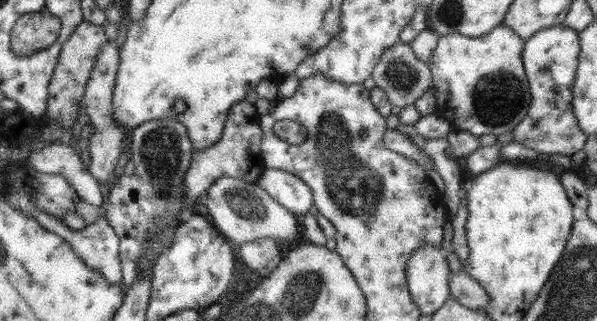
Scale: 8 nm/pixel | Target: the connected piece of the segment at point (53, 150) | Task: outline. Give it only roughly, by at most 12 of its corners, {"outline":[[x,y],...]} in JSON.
{"outline":[[68,140],[24,160],[36,172],[59,174],[83,202],[103,207],[102,186]]}

